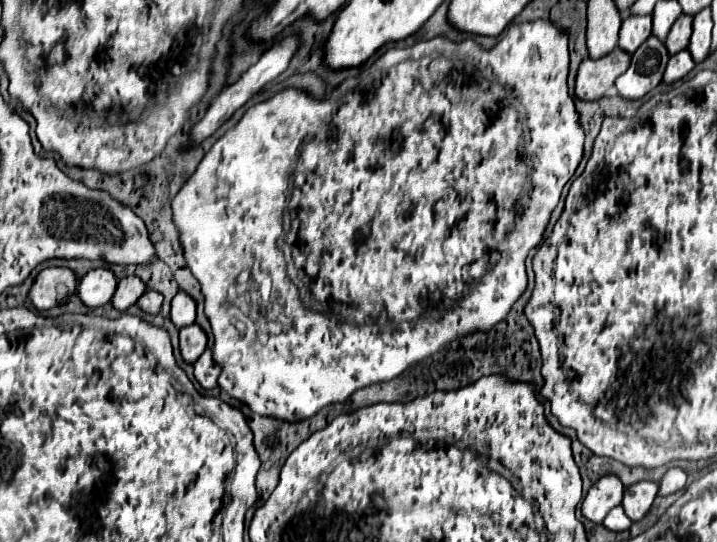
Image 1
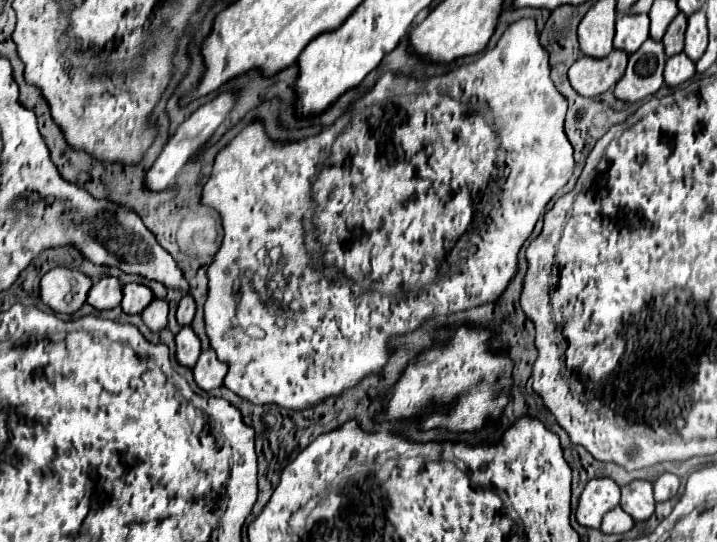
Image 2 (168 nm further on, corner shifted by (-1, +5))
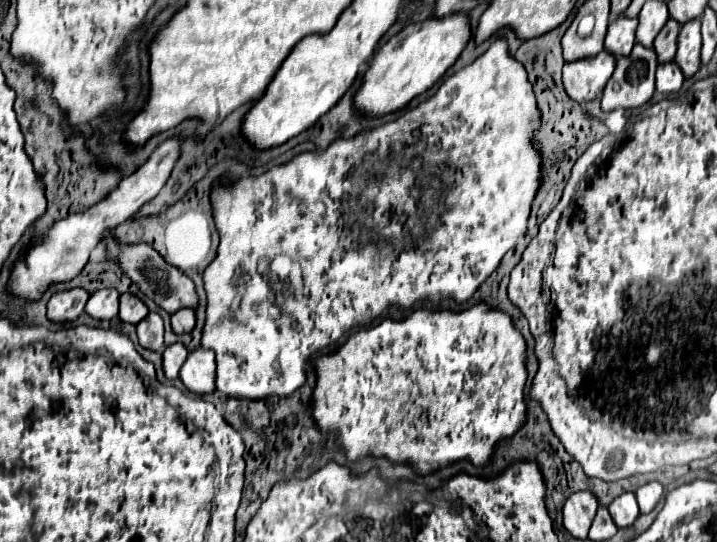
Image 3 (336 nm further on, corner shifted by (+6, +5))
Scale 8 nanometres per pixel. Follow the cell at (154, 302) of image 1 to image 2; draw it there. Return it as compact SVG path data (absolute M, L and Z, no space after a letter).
M154 298L142 312L142 320L154 332L158 332L166 326L166 316L168 316L168 302L160 300L160 298Z

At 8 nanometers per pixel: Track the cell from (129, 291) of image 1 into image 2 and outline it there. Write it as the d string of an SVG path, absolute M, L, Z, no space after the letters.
M126 284L122 294L124 296L122 296L120 306L128 314L140 314L150 304L150 300L154 298L152 290L148 286L144 286L144 284Z

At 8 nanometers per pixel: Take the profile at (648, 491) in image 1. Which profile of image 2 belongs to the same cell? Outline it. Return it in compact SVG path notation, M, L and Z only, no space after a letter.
M634 480L632 484L622 488L622 502L620 506L636 520L648 520L654 514L654 494L652 494L652 482L648 480Z

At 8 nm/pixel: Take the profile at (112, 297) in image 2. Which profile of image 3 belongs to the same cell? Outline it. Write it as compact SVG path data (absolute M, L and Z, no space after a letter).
M97 290L87 306L85 312L89 312L93 318L97 320L111 320L117 316L119 312L119 292L117 290Z

